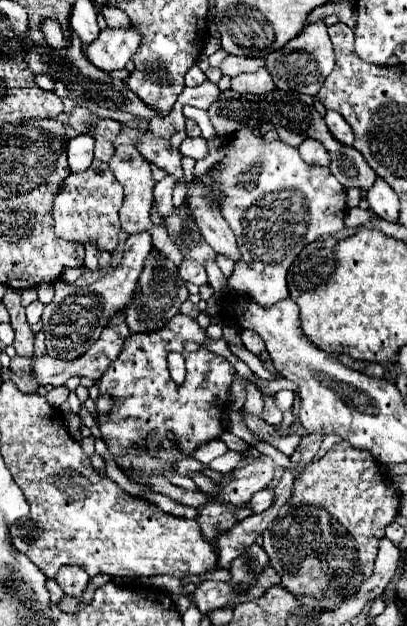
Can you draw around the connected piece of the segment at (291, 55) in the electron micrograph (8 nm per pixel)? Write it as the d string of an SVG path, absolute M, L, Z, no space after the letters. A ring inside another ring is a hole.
M314 22L298 34L298 38L292 38L282 50L274 50L274 54L266 56L266 68L270 70L270 76L280 90L296 90L302 94L318 94L322 88L322 82L328 78L330 70L334 68L334 48L330 42L330 36L326 32L324 22Z

